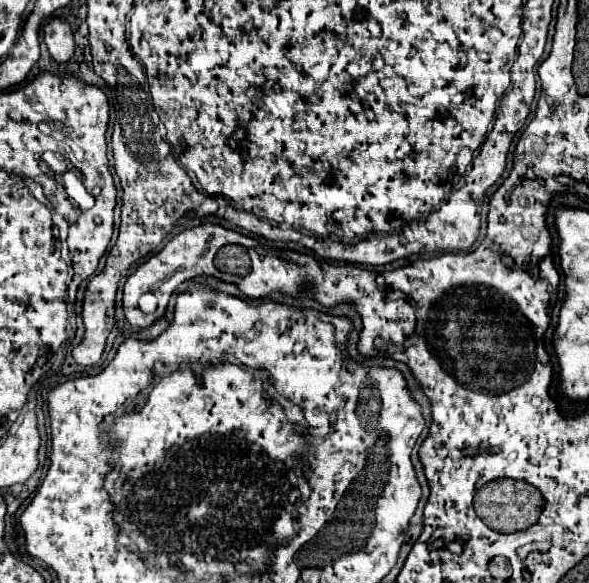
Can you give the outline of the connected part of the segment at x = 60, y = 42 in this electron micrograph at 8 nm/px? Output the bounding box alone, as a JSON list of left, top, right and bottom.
[45,18,75,64]

